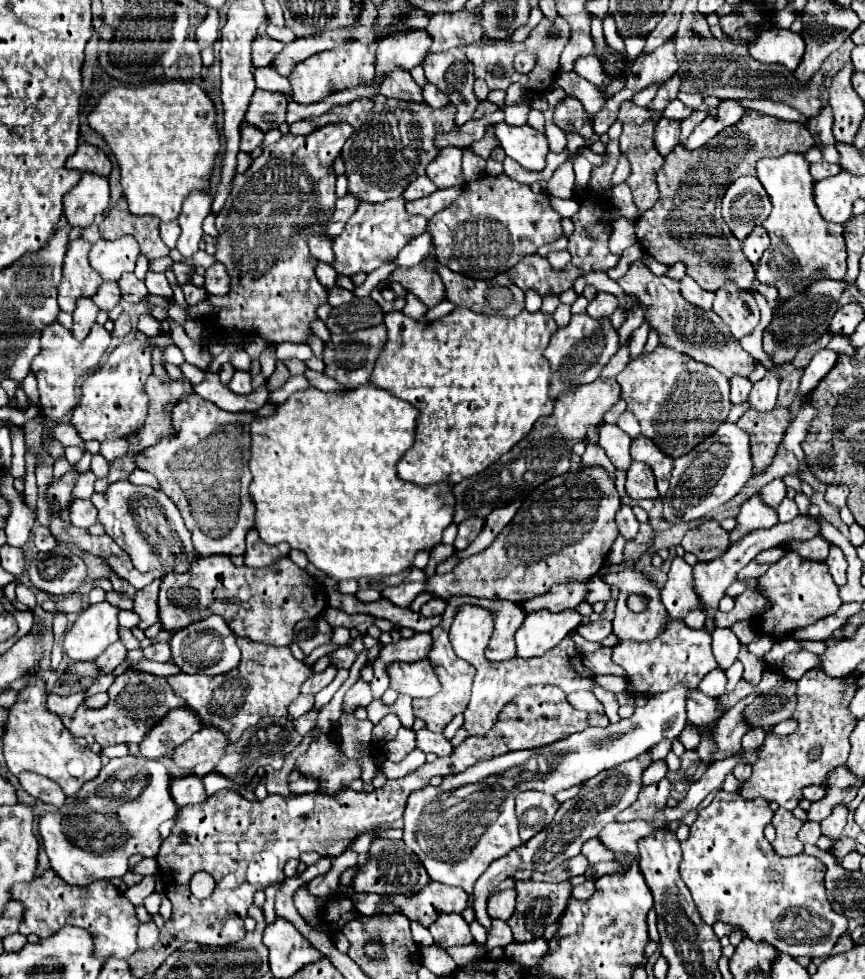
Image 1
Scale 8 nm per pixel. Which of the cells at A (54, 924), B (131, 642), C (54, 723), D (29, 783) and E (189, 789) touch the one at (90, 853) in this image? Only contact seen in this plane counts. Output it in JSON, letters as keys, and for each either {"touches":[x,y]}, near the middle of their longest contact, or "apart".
{"A":{"touches":[75,885]},"B":"apart","C":{"touches":[84,782]},"D":{"touches":[59,808]},"E":{"touches":[172,794]}}

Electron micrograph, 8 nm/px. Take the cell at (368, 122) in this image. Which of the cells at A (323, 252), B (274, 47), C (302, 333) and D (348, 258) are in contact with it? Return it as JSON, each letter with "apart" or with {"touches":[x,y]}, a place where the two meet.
{"A":"apart","B":"apart","C":{"touches":[323,126]},"D":{"touches":[393,197]}}

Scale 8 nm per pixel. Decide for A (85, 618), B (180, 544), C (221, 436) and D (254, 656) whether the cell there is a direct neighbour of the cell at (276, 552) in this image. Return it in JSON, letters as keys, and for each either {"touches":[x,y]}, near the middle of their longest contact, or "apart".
{"A":"apart","B":"apart","C":{"touches":[245,539]},"D":"apart"}

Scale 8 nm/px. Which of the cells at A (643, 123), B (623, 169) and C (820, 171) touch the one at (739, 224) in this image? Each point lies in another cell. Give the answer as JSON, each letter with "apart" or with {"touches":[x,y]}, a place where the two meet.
{"A":"apart","B":"apart","C":"apart"}

